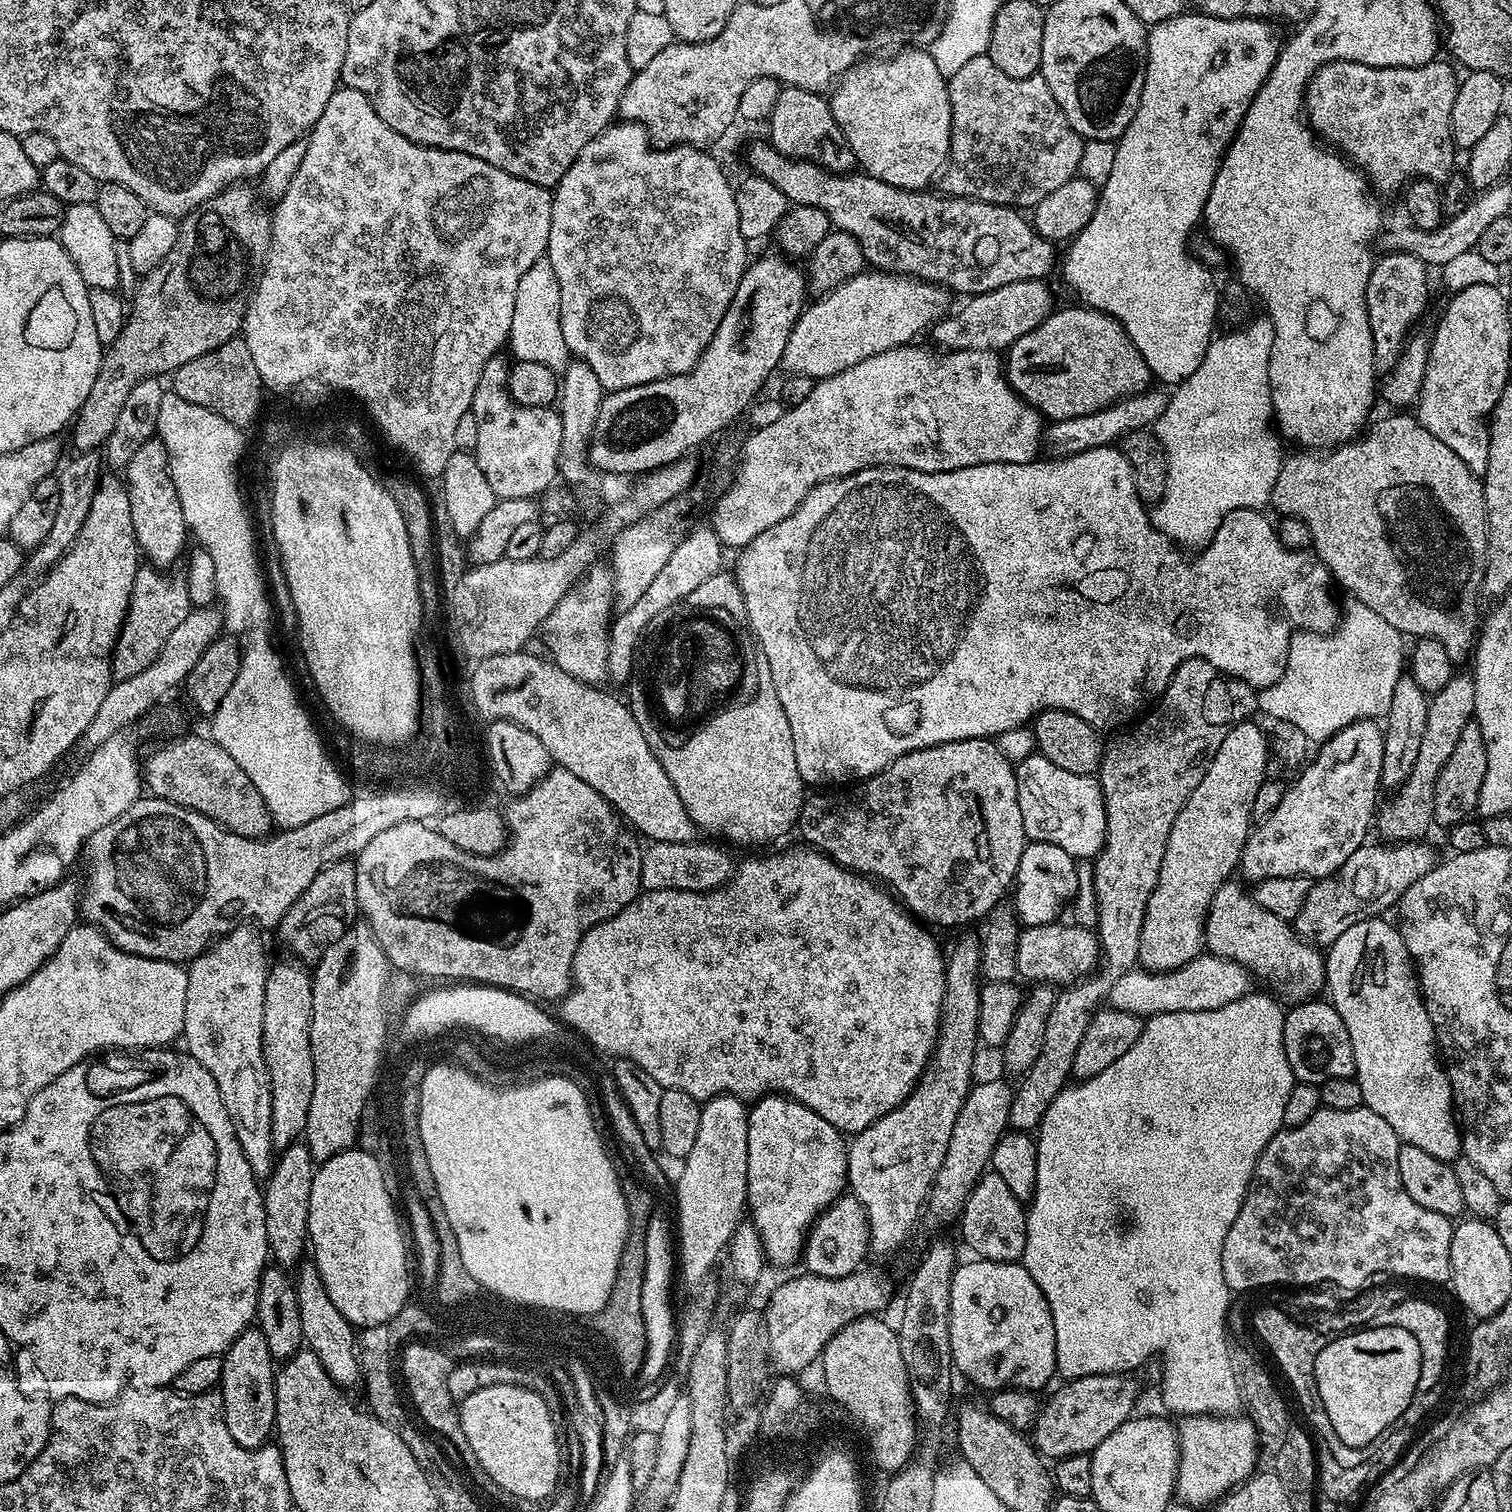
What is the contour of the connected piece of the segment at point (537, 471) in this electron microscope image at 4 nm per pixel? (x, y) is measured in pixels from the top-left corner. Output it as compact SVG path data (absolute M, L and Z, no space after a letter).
M497 354L486 362L478 390L474 390L472 413L478 422L478 442L474 455L490 490L497 500L539 497L558 480L558 454L562 446L562 418L555 407L531 408L512 400L508 393L508 369L503 355Z

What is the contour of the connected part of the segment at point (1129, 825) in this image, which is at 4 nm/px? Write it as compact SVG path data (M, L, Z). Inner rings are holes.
M1195 656L1193 660L1182 662L1178 670L1174 670L1166 690L1155 701L1145 720L1137 719L1131 727L1124 730L1129 732L1121 731L1116 734L1121 736L1109 739L1105 743L1098 779L1106 806L1106 842L1104 851L1095 856L1091 865L1096 891L1094 931L1100 941L1101 951L1099 965L1091 975L1057 991L1054 1010L1050 1010L1046 1018L1042 1050L1038 1058L1034 1058L1034 1066L1030 1066L1030 1070L1026 1070L1019 1077L1020 1085L1015 1085L1012 1094L1008 1122L1015 1131L1031 1133L1039 1129L1040 1120L1046 1114L1050 1102L1054 1102L1054 1098L1058 1098L1060 1091L1069 1083L1074 1053L1078 1050L1078 1042L1082 1042L1082 1034L1086 1034L1086 1026L1090 1026L1092 1015L1105 1003L1110 986L1114 986L1114 982L1118 982L1122 974L1137 967L1144 912L1158 882L1174 818L1178 818L1182 806L1190 798L1190 794L1194 794L1198 782L1202 782L1218 746L1222 746L1222 738L1230 734L1234 725L1251 717L1251 712L1255 713L1257 708L1257 689L1238 678L1227 676L1222 670L1210 666L1210 662Z

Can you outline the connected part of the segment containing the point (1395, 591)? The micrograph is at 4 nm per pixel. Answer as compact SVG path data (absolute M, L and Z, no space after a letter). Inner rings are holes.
M1392 415L1396 416L1388 416L1385 420L1378 421L1376 425L1373 423L1367 431L1357 436L1355 440L1349 440L1347 444L1335 445L1331 450L1325 452L1300 450L1297 451L1300 452L1297 456L1292 456L1289 460L1287 457L1280 465L1278 479L1274 481L1270 504L1271 507L1274 506L1280 511L1281 517L1301 519L1309 527L1311 547L1314 549L1315 555L1319 556L1321 562L1328 567L1333 581L1339 587L1341 584L1349 592L1347 595L1351 599L1370 606L1370 610L1374 610L1374 614L1386 618L1386 622L1390 622L1390 626L1394 626L1394 630L1398 630L1405 637L1440 640L1453 665L1464 666L1467 660L1469 663L1478 639L1476 615L1479 614L1480 608L1476 603L1482 600L1484 586L1486 546L1488 545L1488 511L1484 501L1484 485L1481 477L1475 476L1470 470L1470 466L1466 466L1466 462L1462 462L1462 458L1458 458L1458 454L1454 454L1454 450L1450 450L1450 446L1438 442L1438 438L1434 438L1434 434L1430 434L1430 430L1426 430L1426 426L1422 426L1415 415Z

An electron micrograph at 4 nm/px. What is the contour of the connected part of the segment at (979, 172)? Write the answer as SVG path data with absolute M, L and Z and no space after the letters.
M985 54L970 58L958 74L947 77L947 82L952 115L952 151L938 177L941 193L1017 210L1031 210L1046 198L1046 194L1058 190L1062 182L1079 173L1085 139L1077 134L1074 126L1070 126L1043 76L1037 74L1025 80L1010 78L1010 74L1002 74L1002 70L998 70Z

